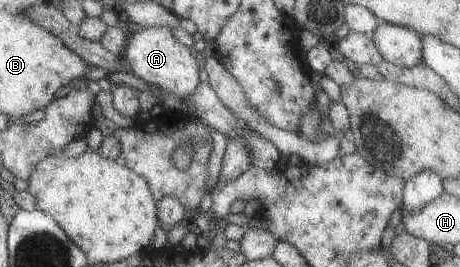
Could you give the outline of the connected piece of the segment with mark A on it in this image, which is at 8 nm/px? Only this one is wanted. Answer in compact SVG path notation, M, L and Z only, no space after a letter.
M151 26L131 32L123 50L127 70L136 78L152 84L178 98L185 99L198 86L198 60L166 27Z

